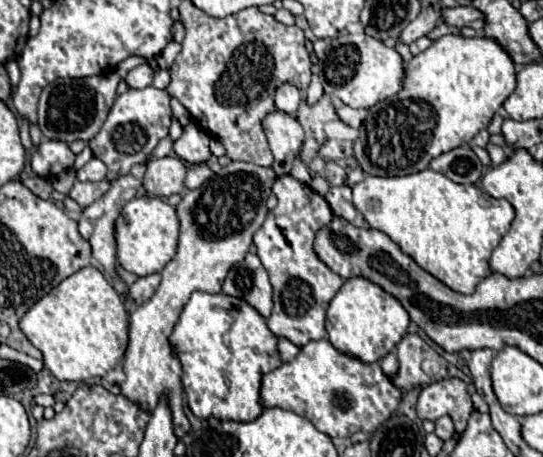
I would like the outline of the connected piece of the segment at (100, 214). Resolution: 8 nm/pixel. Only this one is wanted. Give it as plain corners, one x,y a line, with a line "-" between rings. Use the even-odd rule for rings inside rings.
127,174
127,176
121,176
121,178
117,178
117,180
113,180
111,182
111,188
109,188
109,192
103,196
103,198
99,198
97,202
93,202
91,206
87,206
85,210
83,210
83,214
81,214
81,220
79,220
79,232
81,232
81,236
83,238
87,238
89,240
89,244
91,244
91,248
93,248
93,258
97,260
97,264
103,268
103,272
105,272
105,276
111,280
111,284
113,284
113,288
123,296
123,302
127,304
127,306
131,306
133,304
133,300
127,296
127,284
121,280
121,276
117,274
117,252
115,252
115,220
119,218
119,212
123,210
123,206
131,200
131,198
135,198
135,194
137,194
137,188
141,186
141,180
137,180
135,176
131,176
131,174

